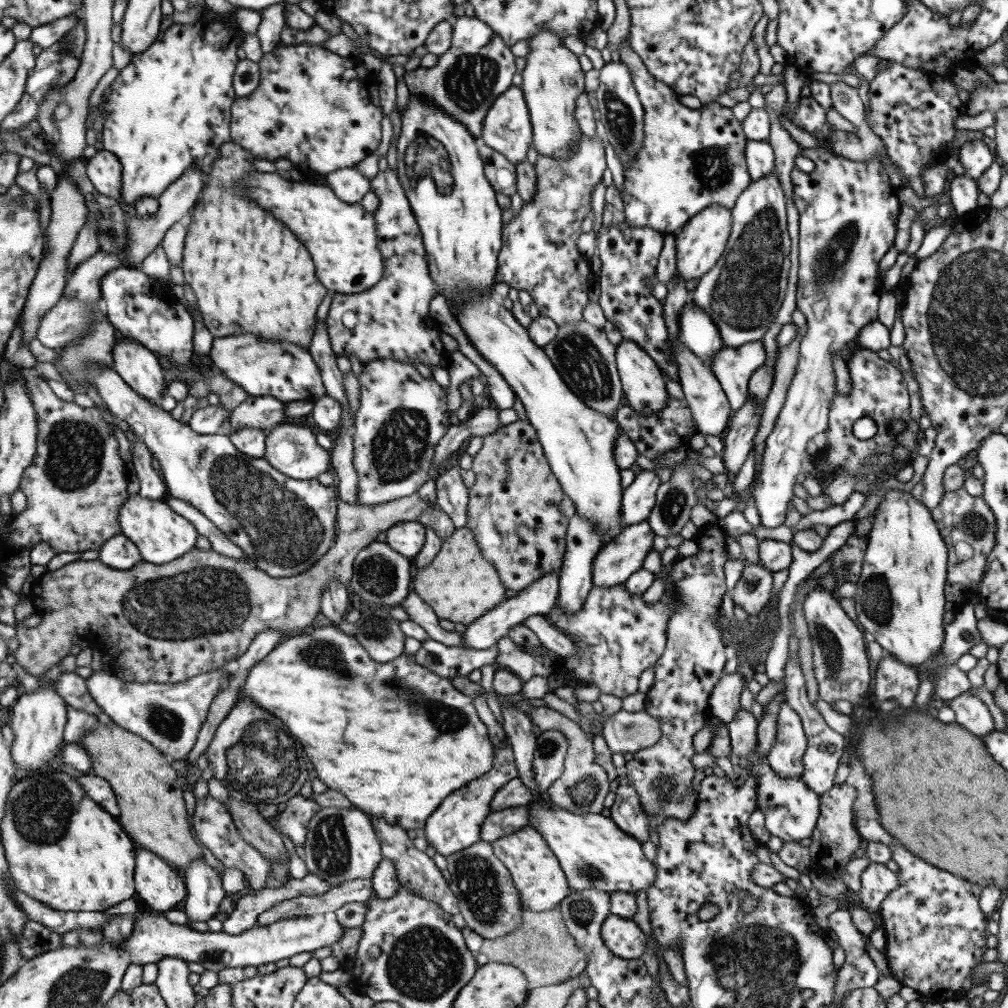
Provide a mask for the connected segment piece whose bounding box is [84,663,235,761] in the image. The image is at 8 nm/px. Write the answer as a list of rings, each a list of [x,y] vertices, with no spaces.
[[[235,663],[226,664],[214,672],[194,676],[186,682],[128,683],[120,681],[111,672],[93,672],[86,678],[86,688],[98,708],[118,726],[151,742],[160,753],[176,761],[184,761],[192,751],[198,734],[220,689],[220,683],[230,677]]]

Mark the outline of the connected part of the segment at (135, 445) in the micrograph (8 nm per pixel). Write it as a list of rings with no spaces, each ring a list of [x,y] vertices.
[[[136,437],[130,444],[133,452],[133,465],[137,478],[139,479],[140,488],[137,495],[149,499],[164,500],[169,496],[165,485],[165,480],[156,474],[152,467],[153,456],[150,454],[148,447]]]

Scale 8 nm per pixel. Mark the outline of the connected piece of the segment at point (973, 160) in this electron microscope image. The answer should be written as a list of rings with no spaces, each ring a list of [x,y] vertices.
[[[970,140],[959,148],[959,158],[968,177],[977,180],[997,160],[993,145],[981,140]]]

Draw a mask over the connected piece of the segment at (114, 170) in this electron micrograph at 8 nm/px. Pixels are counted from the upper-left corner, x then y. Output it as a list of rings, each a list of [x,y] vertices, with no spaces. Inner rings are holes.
[[[98,148],[96,154],[87,159],[86,174],[96,192],[110,199],[120,200],[122,189],[122,165],[110,151]]]

